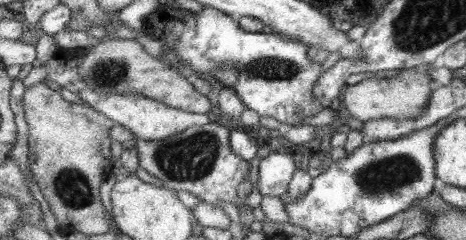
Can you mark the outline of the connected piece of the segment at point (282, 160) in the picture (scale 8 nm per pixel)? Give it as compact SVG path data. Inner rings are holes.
M270 152L259 162L257 190L262 196L281 196L287 192L289 180L294 176L295 166L293 158L287 153Z

